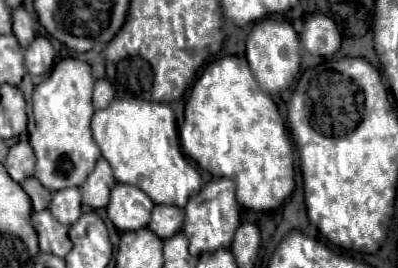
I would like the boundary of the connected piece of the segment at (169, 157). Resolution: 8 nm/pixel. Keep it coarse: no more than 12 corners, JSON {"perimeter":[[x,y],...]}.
{"perimeter":[[114,100],[92,134],[114,178],[184,208],[202,186],[168,104]]}

